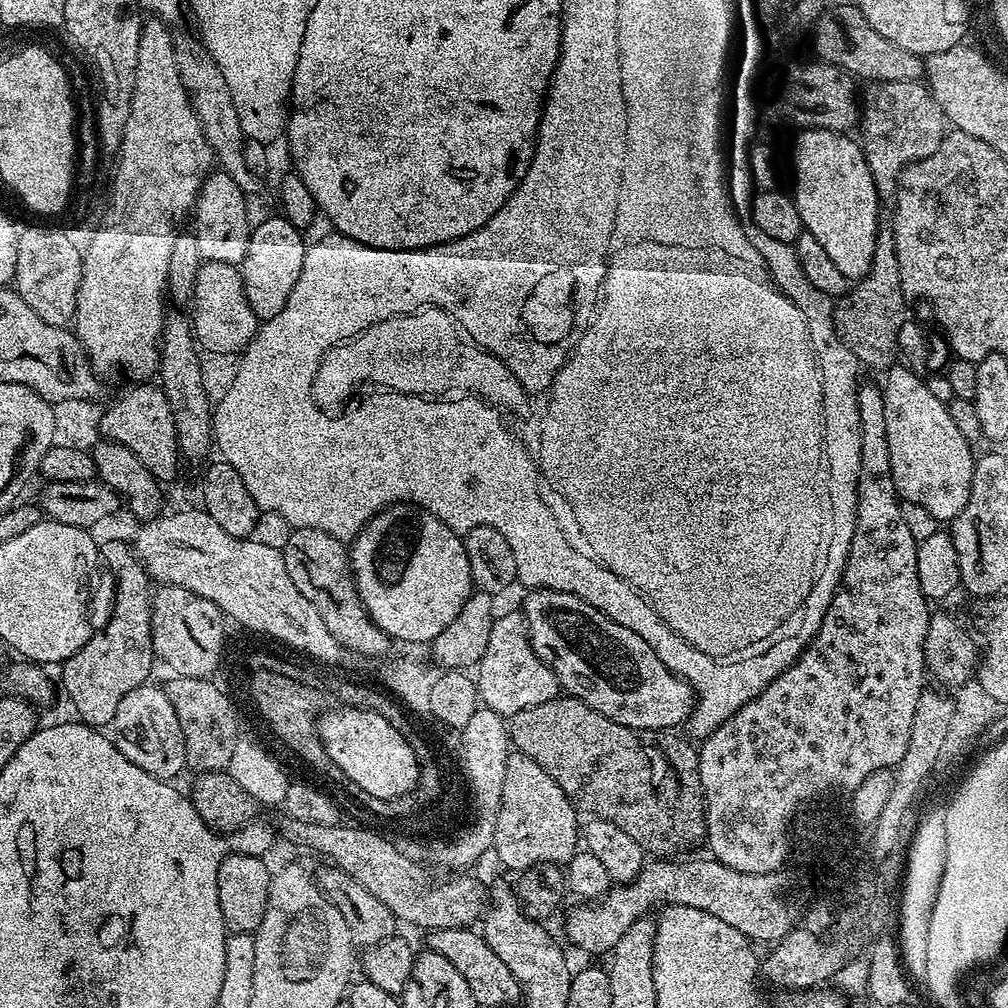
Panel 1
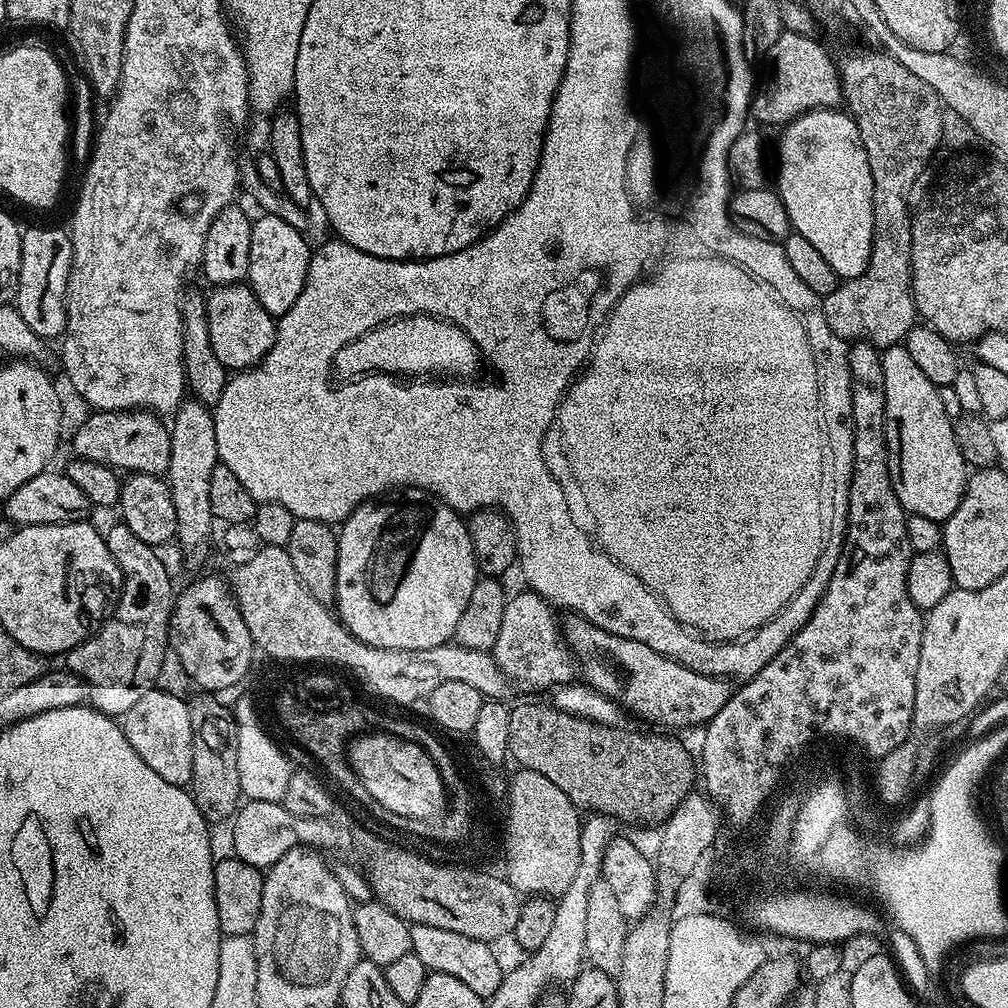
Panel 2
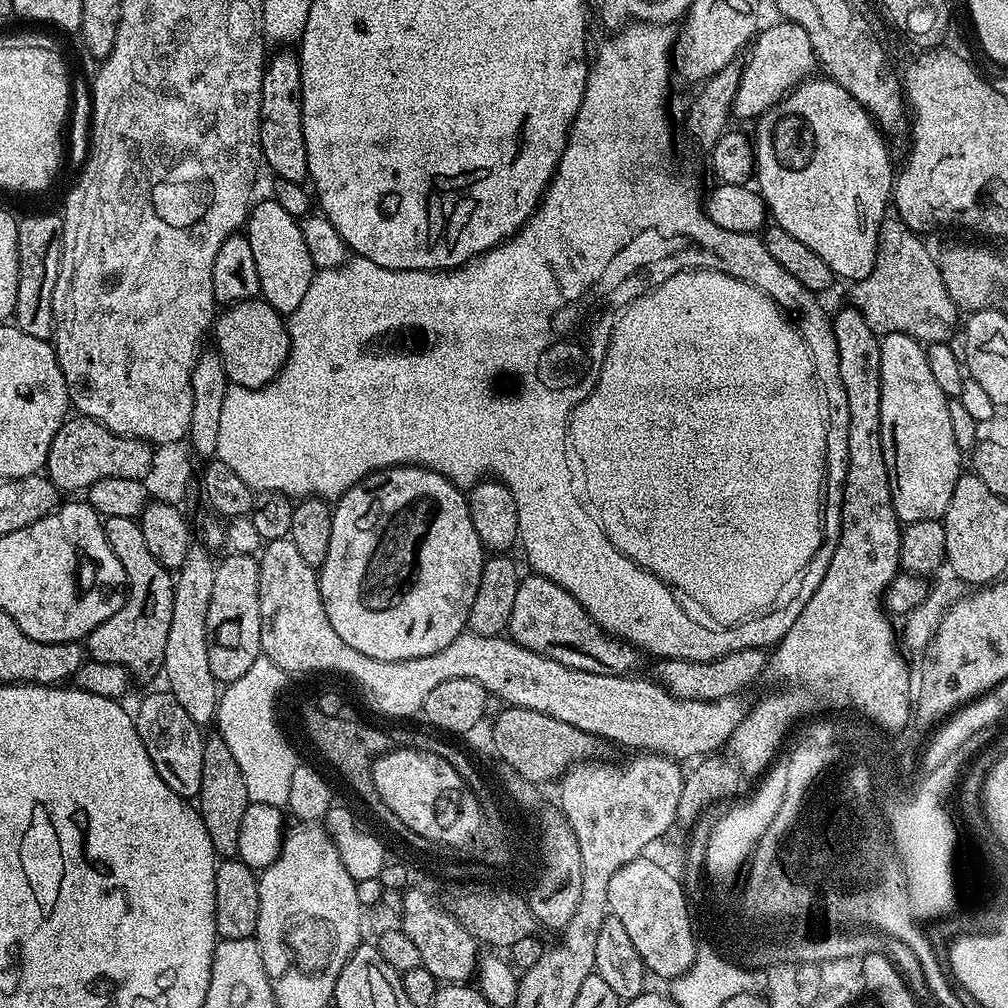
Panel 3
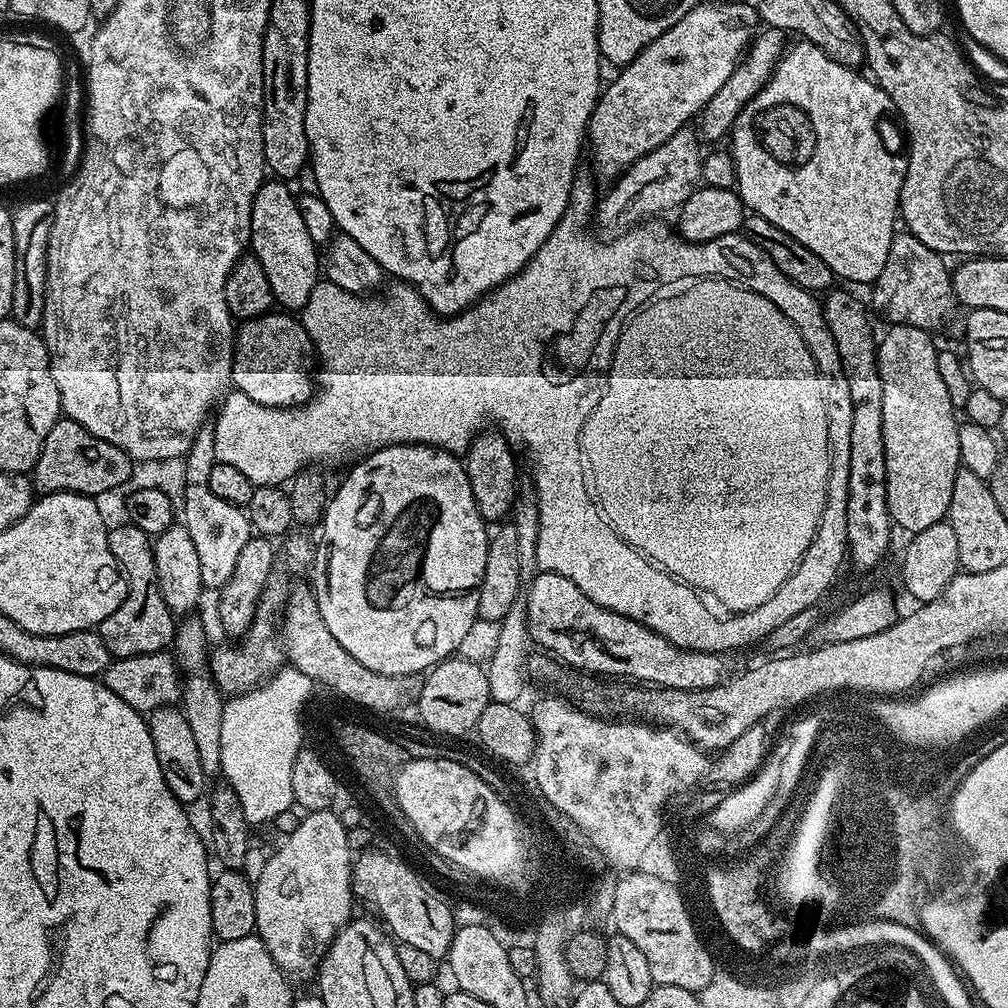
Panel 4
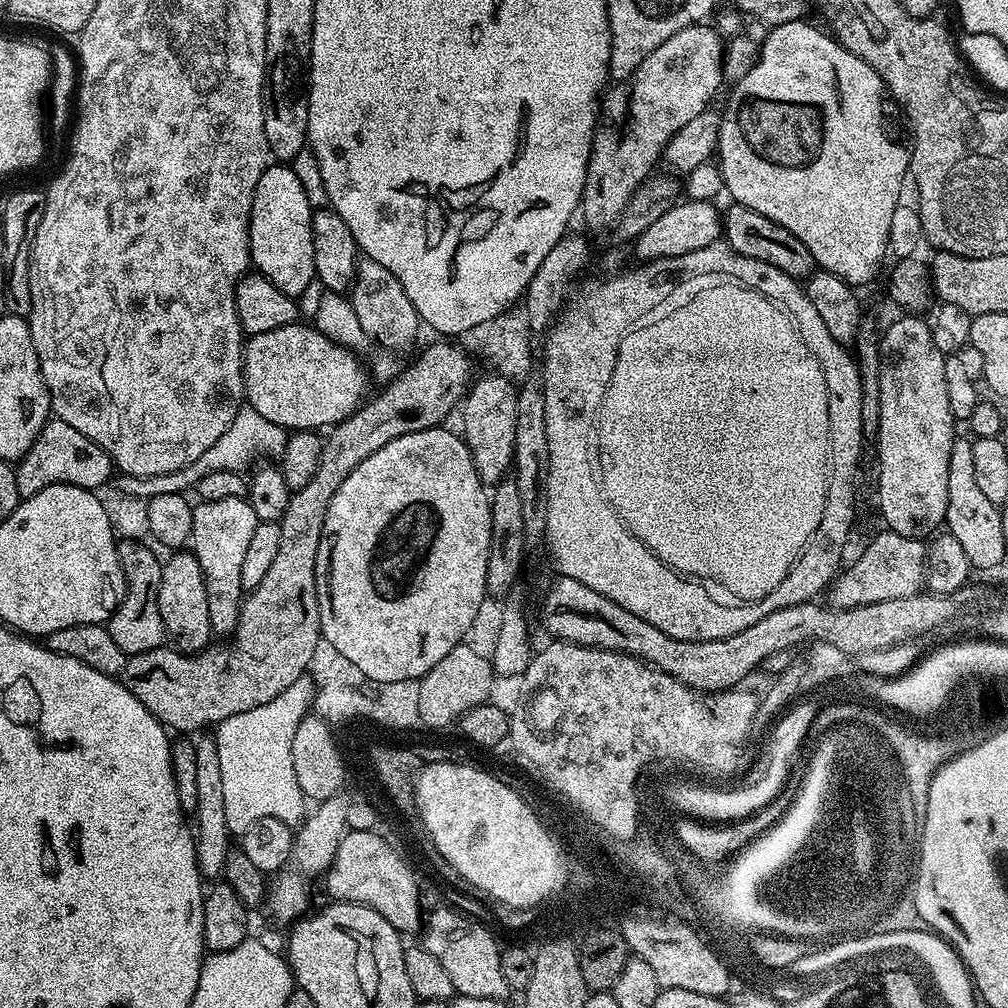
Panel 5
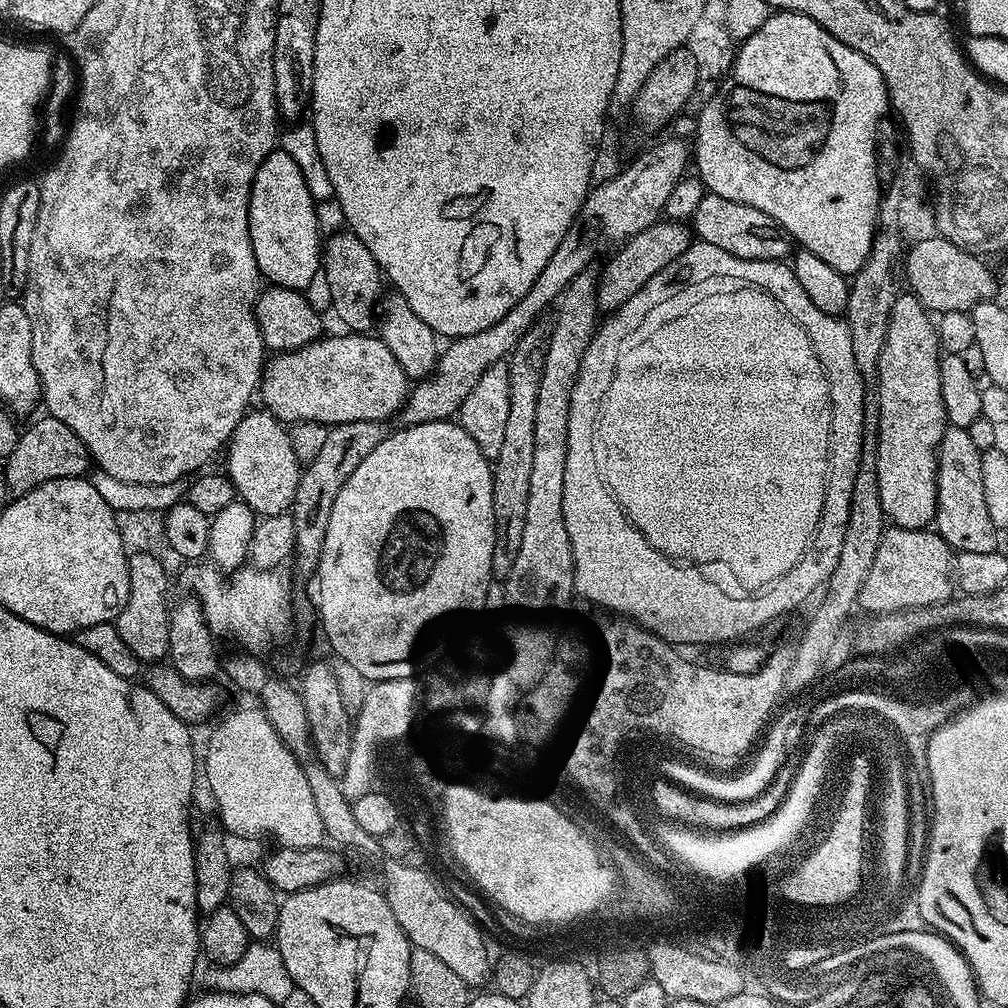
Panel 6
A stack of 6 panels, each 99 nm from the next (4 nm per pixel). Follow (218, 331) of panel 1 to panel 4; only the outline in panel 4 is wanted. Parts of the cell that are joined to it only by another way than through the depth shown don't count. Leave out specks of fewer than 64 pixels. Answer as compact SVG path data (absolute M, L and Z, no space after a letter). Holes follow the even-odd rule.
M276 315L246 320L236 328L232 388L262 406L291 408L305 403L313 395L314 349L303 323L292 317L295 315Z

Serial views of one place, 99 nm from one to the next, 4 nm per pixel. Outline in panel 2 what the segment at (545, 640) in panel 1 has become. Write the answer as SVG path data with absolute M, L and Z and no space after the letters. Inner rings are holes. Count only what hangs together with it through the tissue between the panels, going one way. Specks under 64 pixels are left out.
M575 614L565 615L562 620L562 639L568 645L573 656L576 657L579 675L583 683L589 684L594 690L606 694L621 709L633 712L652 724L661 724L661 729L676 730L672 728L692 728L695 724L707 725L708 721L726 706L732 696L734 684L731 679L723 676L703 676L654 650L650 646L642 646L642 642L634 642L630 638L618 638L618 634L610 634L598 626L594 626L586 618Z

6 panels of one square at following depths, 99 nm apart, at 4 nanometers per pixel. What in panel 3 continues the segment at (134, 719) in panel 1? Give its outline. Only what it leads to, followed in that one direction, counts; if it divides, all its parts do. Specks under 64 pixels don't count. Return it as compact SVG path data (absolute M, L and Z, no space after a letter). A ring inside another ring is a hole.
M167 690L150 693L137 708L134 708L134 719L138 738L142 738L142 746L146 746L146 754L150 754L150 762L154 762L154 770L158 770L162 782L166 782L166 786L170 786L174 794L185 798L199 797L202 786L202 754L206 743L205 737L200 737L201 725L196 724L194 718L186 714L186 710L182 710L178 698L174 698Z

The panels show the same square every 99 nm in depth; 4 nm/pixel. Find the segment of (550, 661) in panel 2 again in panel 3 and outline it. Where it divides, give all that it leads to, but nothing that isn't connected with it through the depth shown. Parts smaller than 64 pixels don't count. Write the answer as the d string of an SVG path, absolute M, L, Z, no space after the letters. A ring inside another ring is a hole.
M535 574L525 575L520 581L507 635L526 650L534 650L554 662L562 662L562 666L590 674L627 676L637 671L635 668L642 659L636 645L602 631L584 607L569 592L562 590L562 586Z

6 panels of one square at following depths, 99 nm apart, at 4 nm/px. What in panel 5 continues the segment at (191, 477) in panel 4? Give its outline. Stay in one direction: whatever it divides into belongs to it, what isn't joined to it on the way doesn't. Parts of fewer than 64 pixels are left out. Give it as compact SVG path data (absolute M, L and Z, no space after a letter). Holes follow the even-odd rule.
M222 498L218 502L200 500L193 507L192 513L194 526L190 551L196 557L198 566L202 566L212 634L216 638L228 638L236 631L240 605L246 595L242 584L242 561L258 521L251 504L245 498Z

